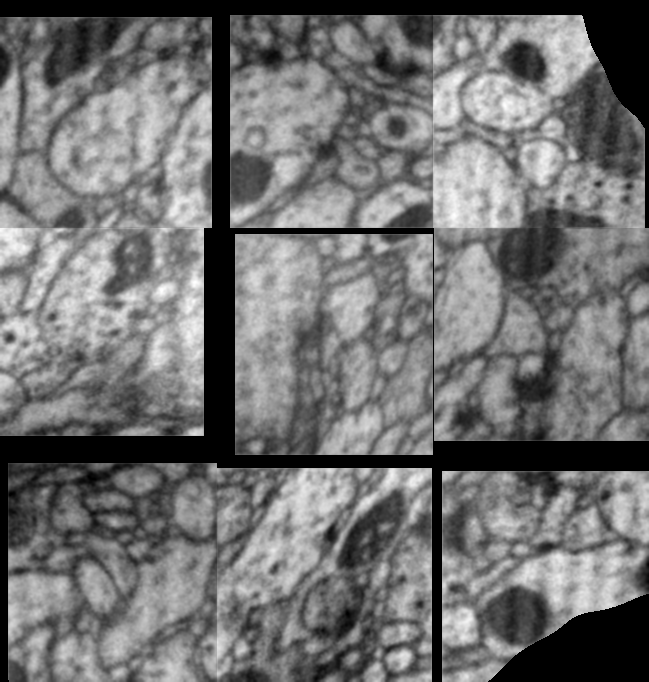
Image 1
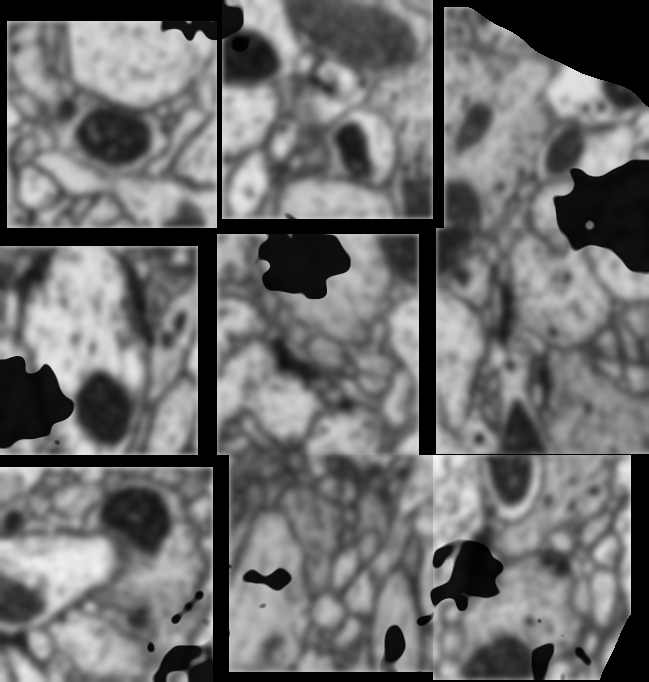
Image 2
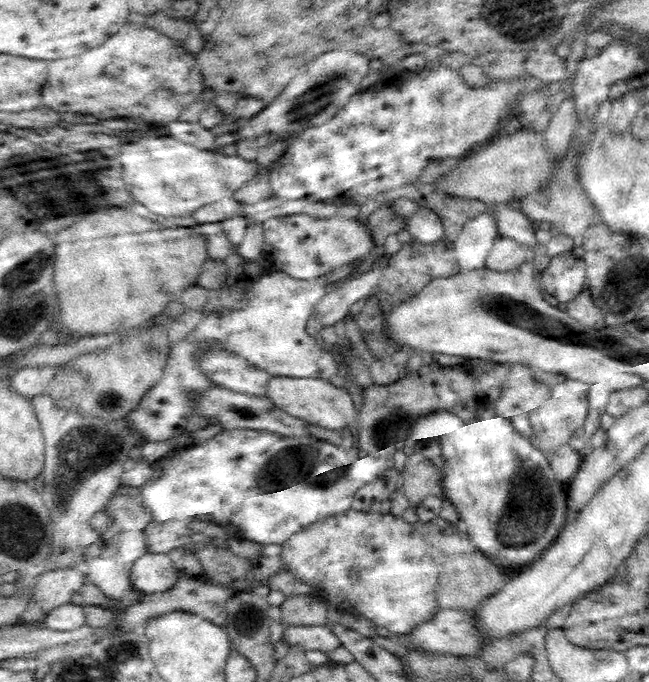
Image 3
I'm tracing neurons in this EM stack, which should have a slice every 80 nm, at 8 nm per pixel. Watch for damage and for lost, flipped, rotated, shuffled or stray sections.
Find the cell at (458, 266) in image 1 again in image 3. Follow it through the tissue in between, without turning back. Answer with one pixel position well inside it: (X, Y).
(166, 177)

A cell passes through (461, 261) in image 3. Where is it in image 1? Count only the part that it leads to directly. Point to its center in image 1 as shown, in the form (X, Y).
(193, 504)

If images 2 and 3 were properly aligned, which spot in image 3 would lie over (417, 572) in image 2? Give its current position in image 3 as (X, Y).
(458, 160)

